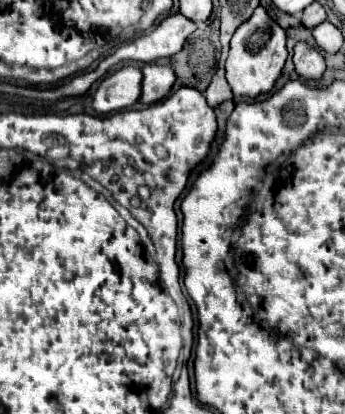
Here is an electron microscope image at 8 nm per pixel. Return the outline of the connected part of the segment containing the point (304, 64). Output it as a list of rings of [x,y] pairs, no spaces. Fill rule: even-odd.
[[[298,42],[294,48],[294,66],[298,76],[304,80],[320,80],[326,70],[322,54],[304,42]]]

